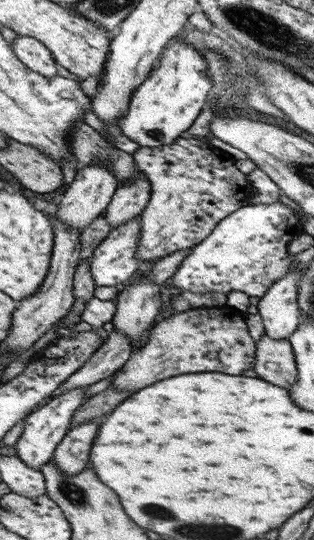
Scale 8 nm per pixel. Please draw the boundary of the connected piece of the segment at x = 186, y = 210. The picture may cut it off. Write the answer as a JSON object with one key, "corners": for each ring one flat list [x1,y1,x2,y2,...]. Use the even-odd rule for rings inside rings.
{"corners":[[175,138,175,142,153,148,137,147,132,153,134,165,149,180,150,196,139,215,139,237,135,245,137,262,154,262,169,256,171,252,194,247,199,244,217,223,231,212,247,205,252,187,247,177,233,165,234,160,225,152,213,147,207,141,195,138]]}

